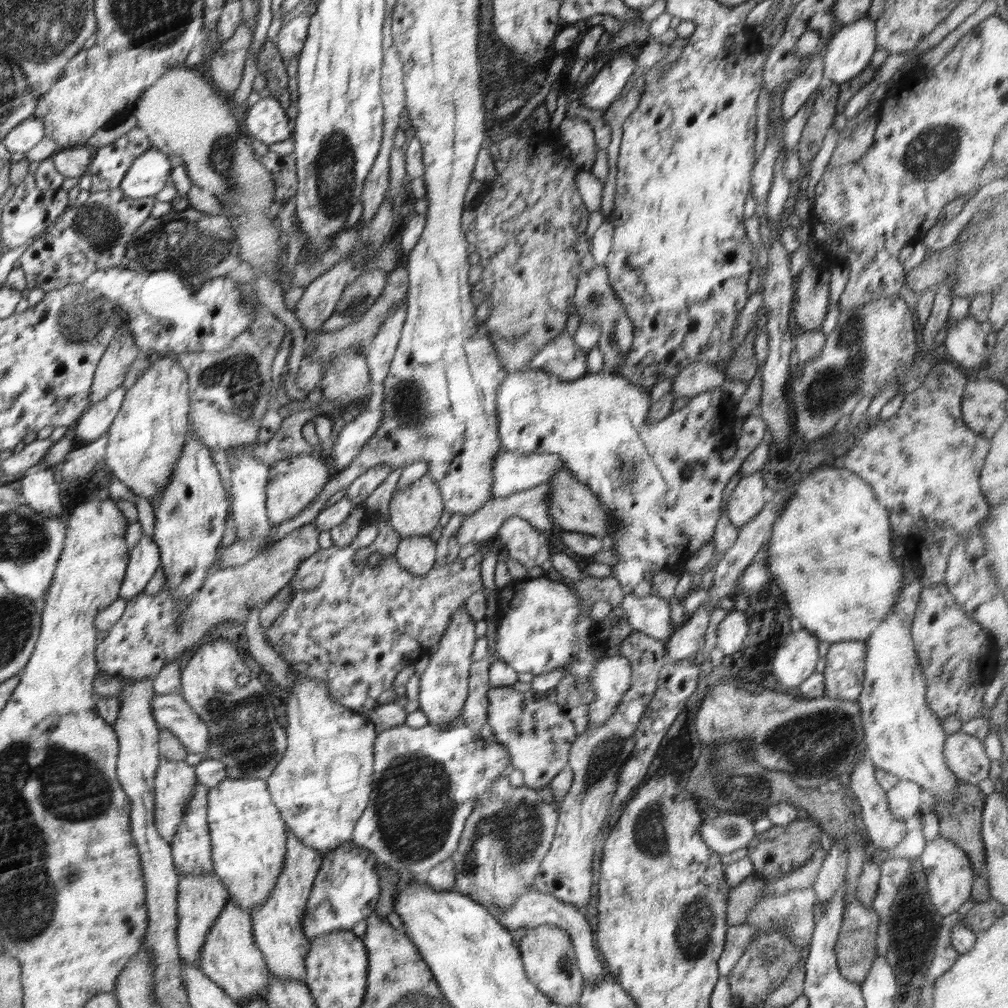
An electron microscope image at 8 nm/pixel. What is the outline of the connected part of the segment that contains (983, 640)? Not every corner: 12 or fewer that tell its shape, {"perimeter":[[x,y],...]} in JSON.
{"perimeter":[[944,582],[910,633],[941,721],[987,716],[998,648]]}

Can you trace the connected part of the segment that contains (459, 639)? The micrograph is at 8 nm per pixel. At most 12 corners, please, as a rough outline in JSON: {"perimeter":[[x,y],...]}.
{"perimeter":[[463,603],[420,675],[419,709],[446,727],[469,692],[475,622]]}

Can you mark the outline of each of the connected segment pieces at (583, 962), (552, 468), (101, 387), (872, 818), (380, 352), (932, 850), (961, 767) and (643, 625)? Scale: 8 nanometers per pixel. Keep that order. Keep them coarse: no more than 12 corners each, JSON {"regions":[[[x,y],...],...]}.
{"regions":[[[533,888],[498,922],[511,931],[553,924],[566,929],[585,982],[606,975],[592,929],[574,905]],[[500,448],[492,496],[507,497],[564,469],[558,454]],[[132,326],[117,327],[91,385],[91,405],[123,386],[140,357]],[[864,756],[846,791],[858,799],[871,844],[898,846],[911,822],[890,814],[887,792]],[[402,301],[366,350],[370,379],[382,383],[401,337]],[[946,837],[919,856],[935,909],[955,913],[970,898],[974,869]],[[962,731],[945,738],[943,760],[975,785],[992,762],[983,741]],[[626,594],[619,607],[634,631],[659,641],[677,628],[672,604]]]}

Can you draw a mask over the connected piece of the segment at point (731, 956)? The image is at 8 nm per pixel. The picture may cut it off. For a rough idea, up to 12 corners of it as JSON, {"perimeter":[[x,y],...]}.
{"perimeter":[[742,923],[728,927],[717,962],[727,977],[754,941],[757,928]]}

